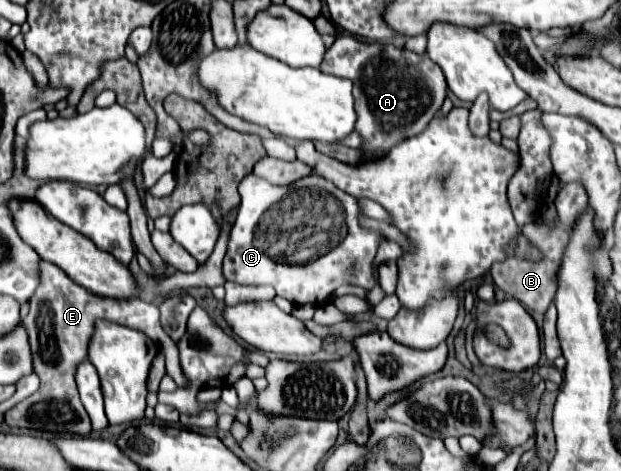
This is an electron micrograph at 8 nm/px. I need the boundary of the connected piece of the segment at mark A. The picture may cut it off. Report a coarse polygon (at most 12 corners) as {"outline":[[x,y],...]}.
{"outline":[[346,33],[320,71],[352,79],[362,149],[422,133],[448,89],[426,55]]}

